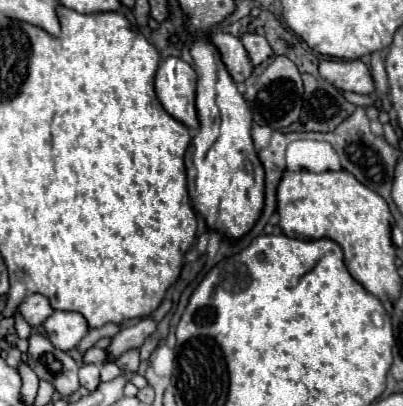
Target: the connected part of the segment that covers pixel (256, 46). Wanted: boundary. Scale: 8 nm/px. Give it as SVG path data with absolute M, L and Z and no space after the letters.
M245 34L245 36L241 36L241 42L247 48L247 52L251 56L251 62L255 66L261 64L263 60L267 60L269 56L273 56L273 50L271 50L269 42L259 34Z

